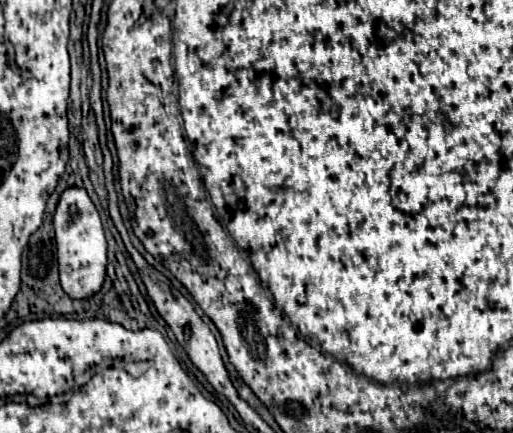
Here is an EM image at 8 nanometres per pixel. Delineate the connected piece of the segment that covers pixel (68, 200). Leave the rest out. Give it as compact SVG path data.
M65 188L53 214L61 286L71 298L89 298L101 290L107 266L107 240L95 204L85 188Z

